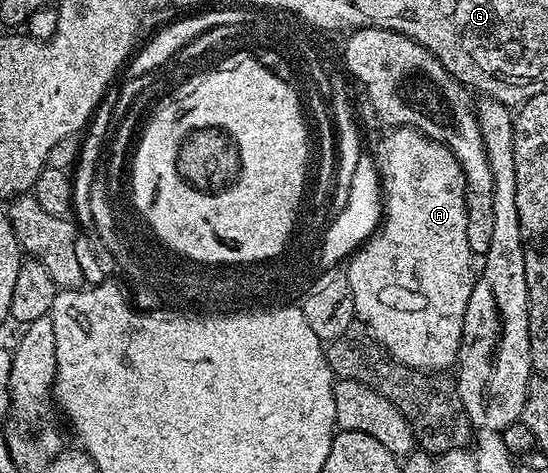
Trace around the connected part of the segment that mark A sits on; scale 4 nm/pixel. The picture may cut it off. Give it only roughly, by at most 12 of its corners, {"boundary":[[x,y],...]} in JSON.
{"boundary":[[391,127],[380,231],[344,271],[401,364],[455,363],[476,274],[466,172]]}

